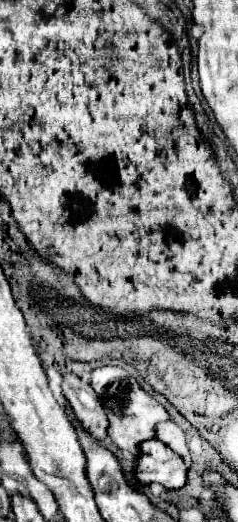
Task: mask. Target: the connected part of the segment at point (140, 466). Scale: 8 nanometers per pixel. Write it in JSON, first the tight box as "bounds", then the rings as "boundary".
{"bounds":[132,438,186,488],"boundary":[[[152,438],[140,444],[132,476],[140,486],[158,482],[166,488],[180,488],[186,484],[186,464],[166,444]]]}

